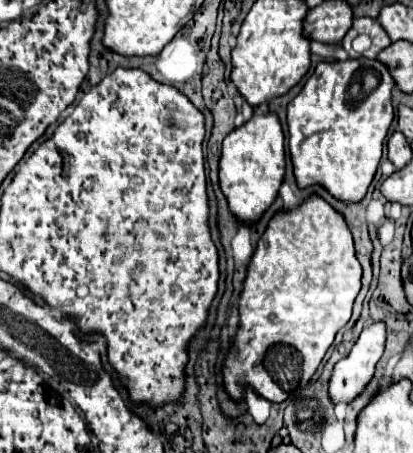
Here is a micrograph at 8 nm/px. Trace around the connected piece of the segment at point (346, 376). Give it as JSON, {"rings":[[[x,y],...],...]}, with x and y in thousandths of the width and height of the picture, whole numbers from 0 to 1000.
{"rings":[[[889,717],[850,779],[826,792],[797,837],[797,881],[806,890],[850,890],[864,881],[908,828],[908,806],[927,784],[932,766],[932,717]]]}

